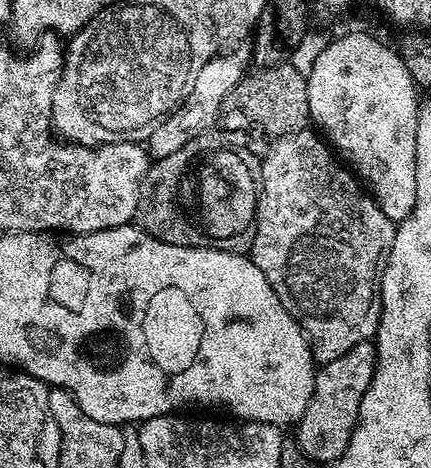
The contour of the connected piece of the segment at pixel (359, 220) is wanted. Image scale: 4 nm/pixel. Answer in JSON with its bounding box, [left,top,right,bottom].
[249,131,396,363]

